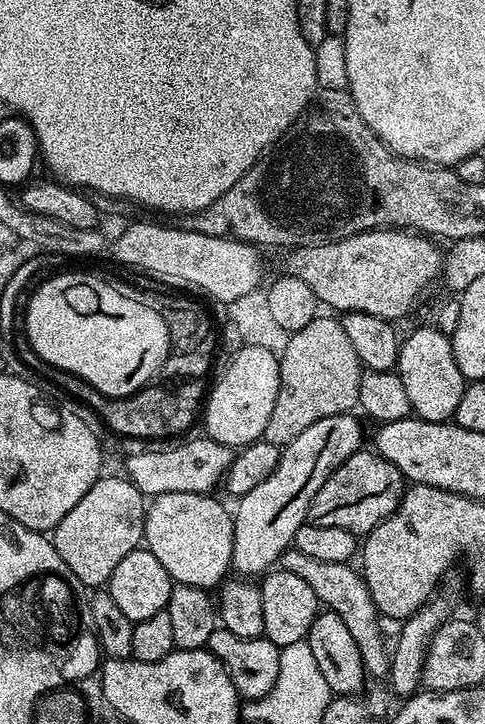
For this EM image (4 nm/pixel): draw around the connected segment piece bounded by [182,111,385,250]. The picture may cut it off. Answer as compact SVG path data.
M304 111L293 122L291 128L257 160L254 167L246 174L242 174L242 178L238 178L238 182L234 182L234 186L230 186L230 190L226 190L226 194L222 194L222 198L214 198L214 202L210 202L210 206L206 206L200 212L187 213L183 217L182 226L188 232L210 234L211 236L229 236L232 240L239 240L245 244L257 246L269 244L272 248L284 248L283 250L325 244L331 240L341 240L347 236L353 236L359 232L380 230L385 227L384 216L376 216L376 204L372 204L372 188L368 188L368 172L364 172L364 160L360 160L360 152L356 152L356 148L352 148L352 144L348 144L348 140L344 140L344 136L340 136L340 132L328 132L328 128L324 128L324 132L316 132L316 128L312 128L312 120L308 120L308 111Z

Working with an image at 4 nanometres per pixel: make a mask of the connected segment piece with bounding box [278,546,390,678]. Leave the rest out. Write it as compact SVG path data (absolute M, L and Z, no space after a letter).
M294 546L281 554L278 564L281 569L298 574L298 578L303 578L310 585L310 590L314 590L321 605L325 609L336 612L338 618L346 622L346 630L350 630L358 650L364 655L367 675L387 677L390 652L387 647L384 649L384 636L380 633L379 622L381 623L382 617L370 598L370 590L366 586L363 575L357 569L355 572L351 568L353 566L351 563L318 562L318 558L309 558Z

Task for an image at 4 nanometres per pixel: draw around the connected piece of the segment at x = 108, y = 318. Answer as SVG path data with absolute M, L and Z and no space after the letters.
M61 271L54 274L48 280L44 280L38 285L32 297L28 299L28 309L24 311L24 330L28 333L28 341L31 342L33 350L43 358L47 364L53 368L61 368L63 372L74 374L78 378L82 378L90 386L94 386L102 394L107 396L128 396L131 392L139 392L141 388L149 383L148 380L152 375L159 373L170 353L170 345L168 342L168 331L166 330L166 322L162 322L162 318L150 306L146 306L135 295L127 296L124 292L119 292L112 284L107 284L104 280L99 280L96 276L87 276L84 272L67 272Z

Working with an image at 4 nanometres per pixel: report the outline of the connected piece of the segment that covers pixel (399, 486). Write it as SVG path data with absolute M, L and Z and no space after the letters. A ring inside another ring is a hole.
M361 450L350 454L350 458L322 482L322 490L318 490L310 502L306 520L314 526L338 526L353 534L367 534L396 511L405 491L404 475L394 462L382 458L375 450Z

